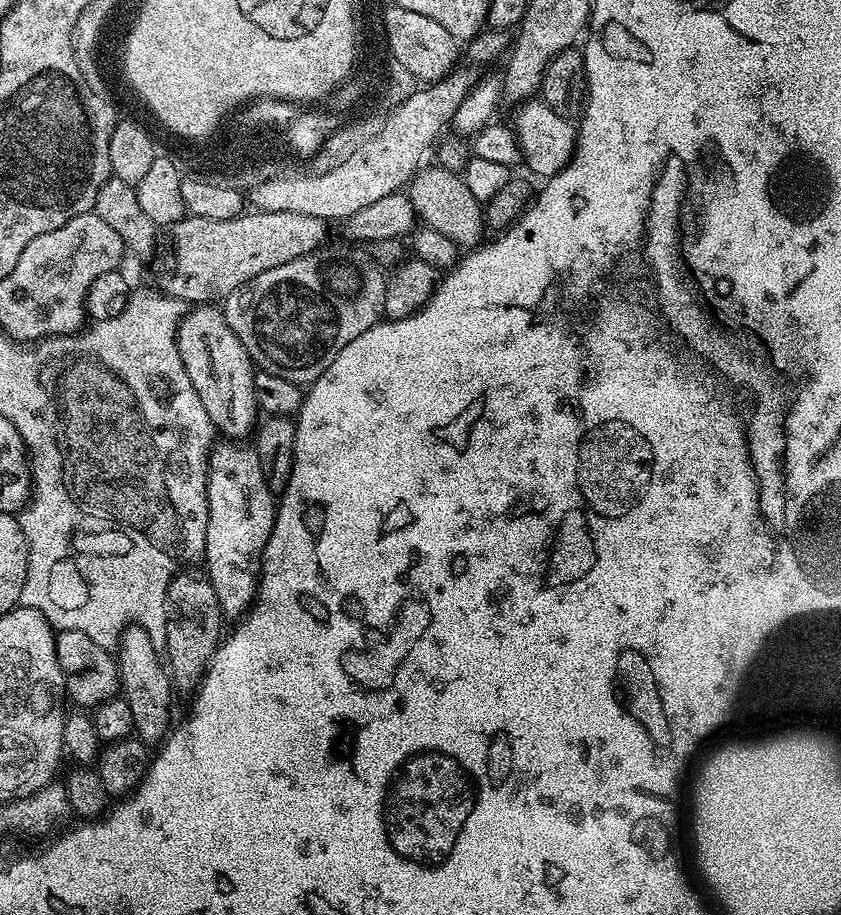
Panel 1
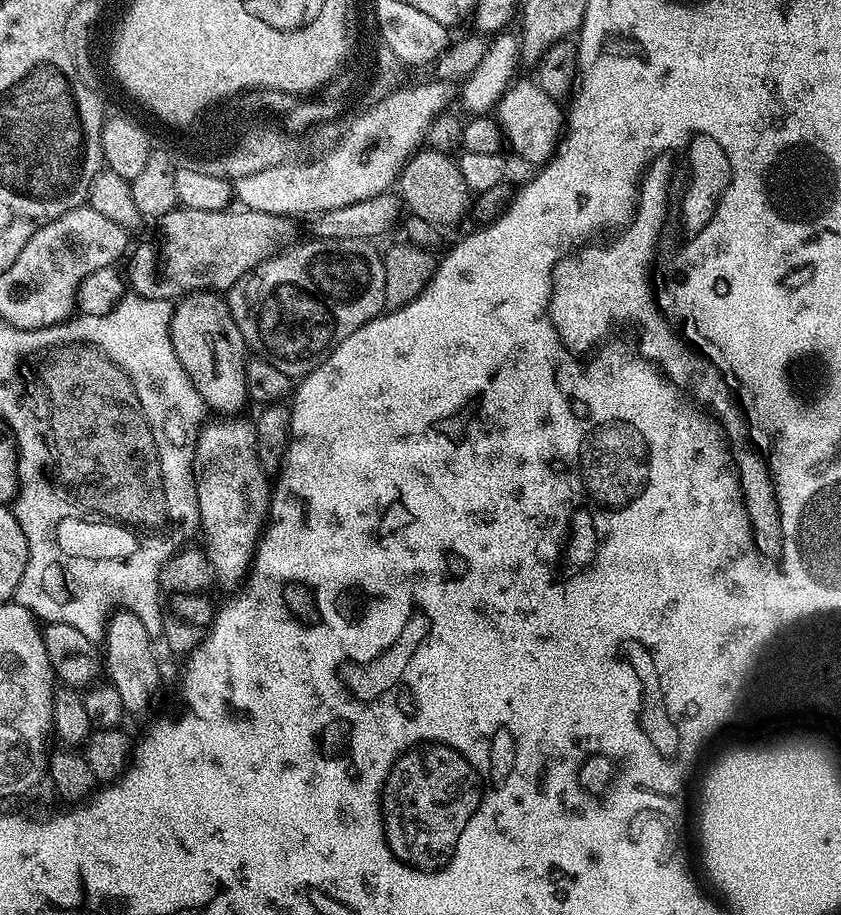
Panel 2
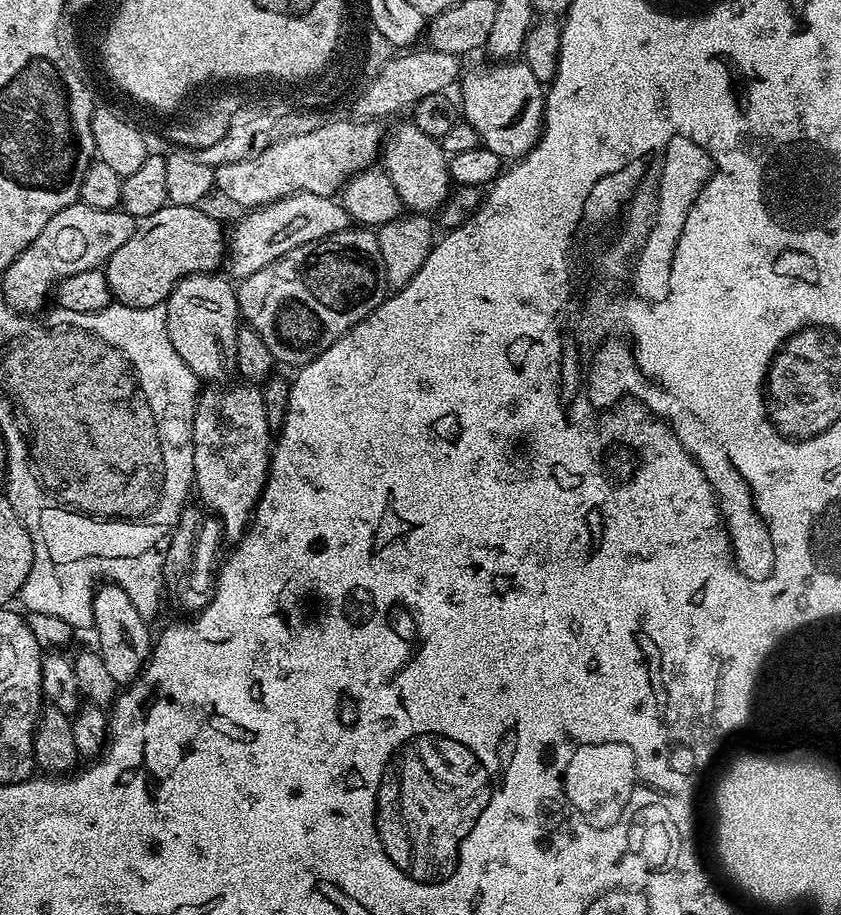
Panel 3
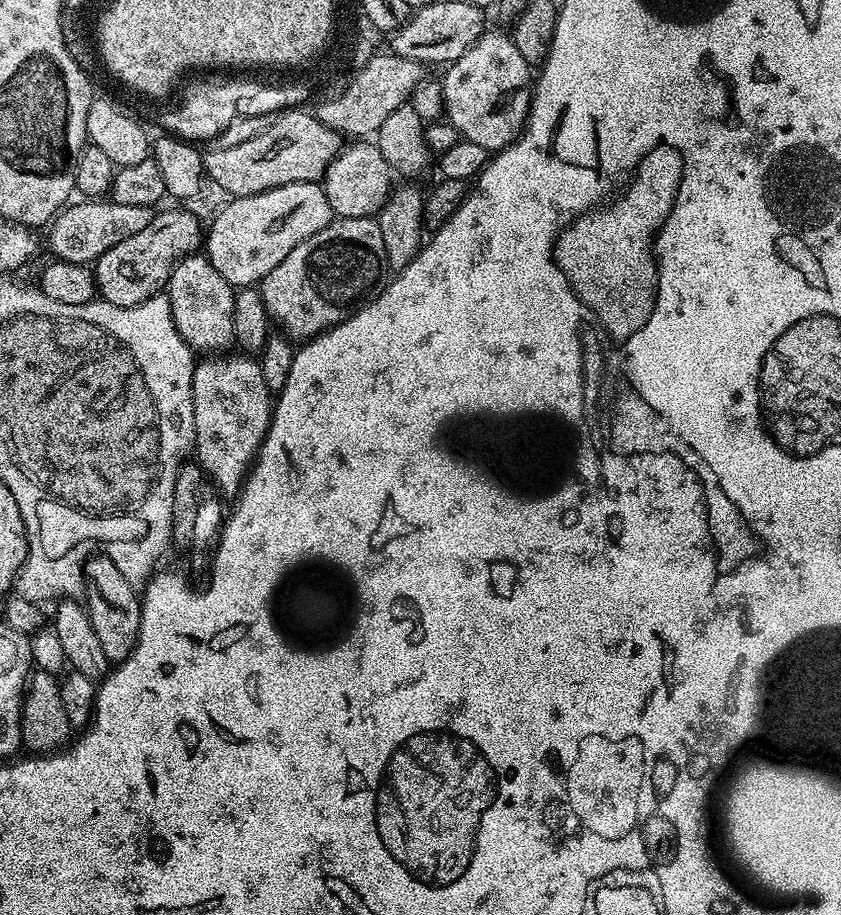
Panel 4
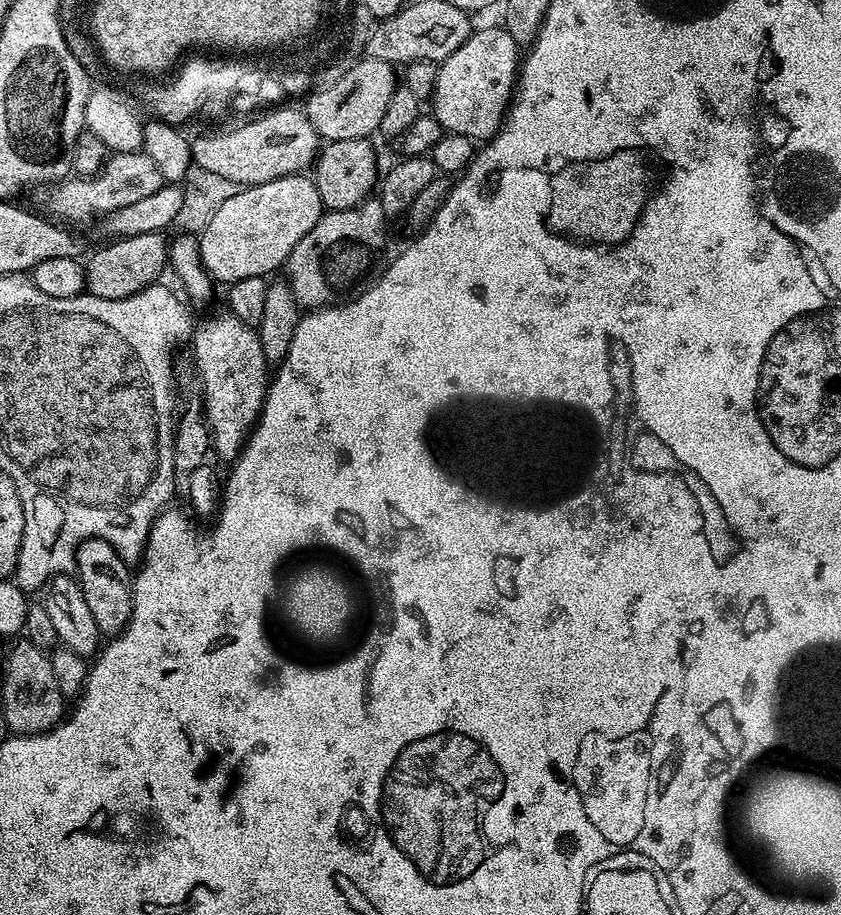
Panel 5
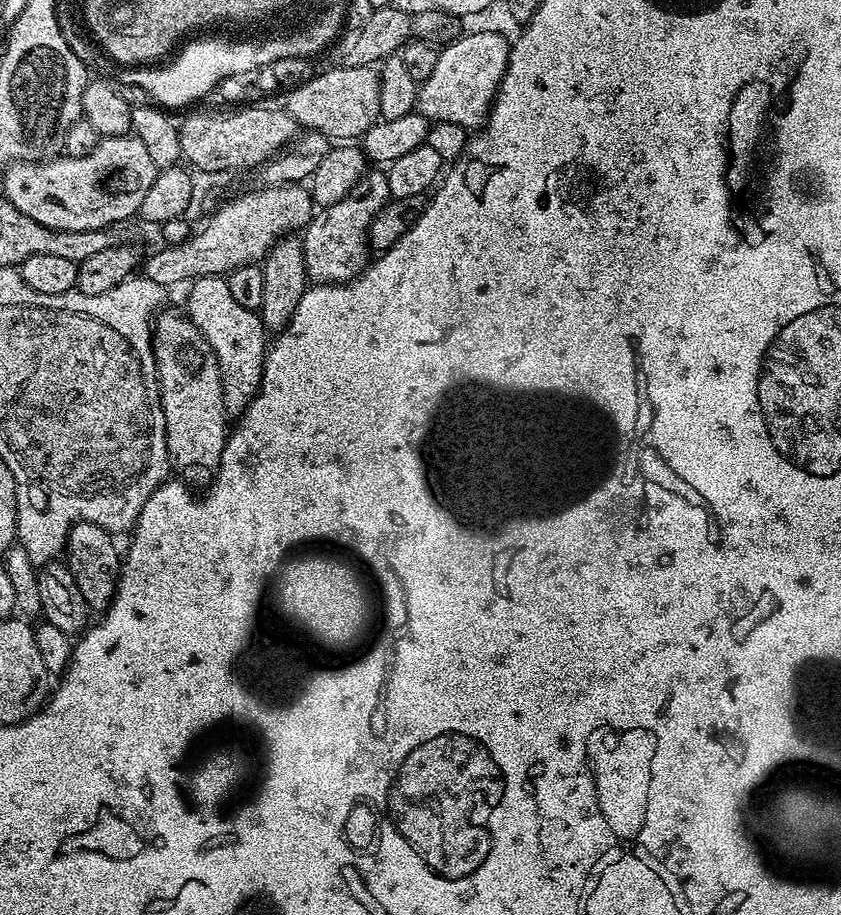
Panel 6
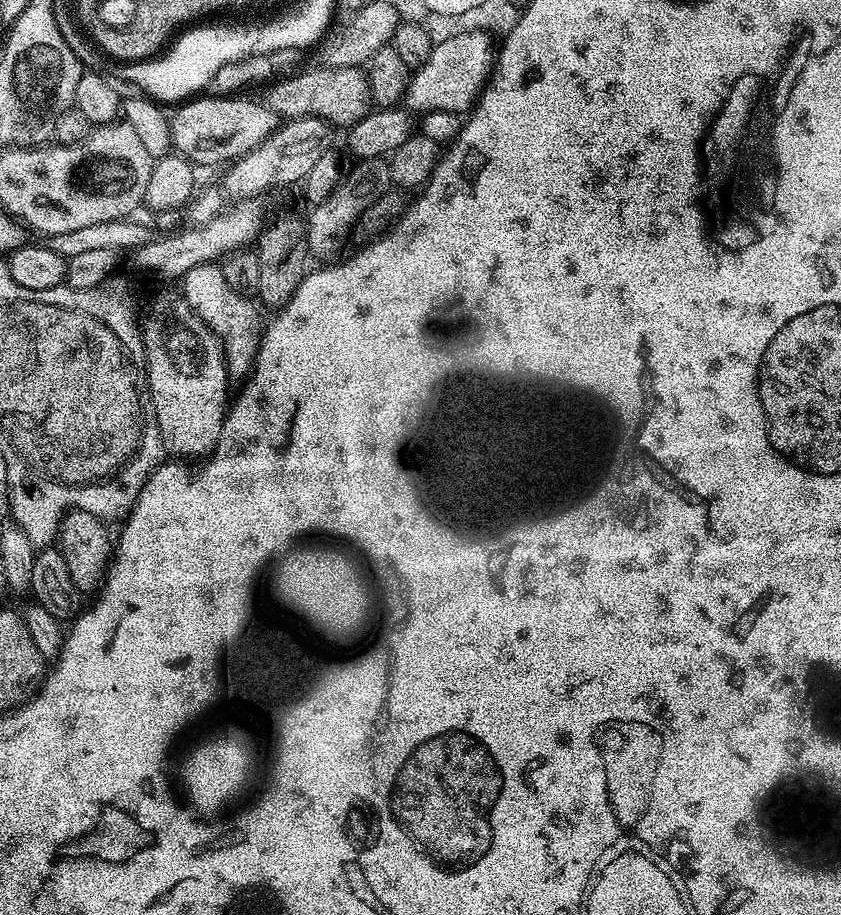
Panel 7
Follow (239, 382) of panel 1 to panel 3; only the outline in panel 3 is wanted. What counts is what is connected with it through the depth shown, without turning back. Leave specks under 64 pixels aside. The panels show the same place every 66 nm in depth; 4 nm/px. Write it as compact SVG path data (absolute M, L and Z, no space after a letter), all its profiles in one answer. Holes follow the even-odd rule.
M199 272L188 275L175 284L166 299L167 336L174 350L190 366L197 379L210 384L224 381L236 372L237 330L240 327L239 308L233 283L219 273Z

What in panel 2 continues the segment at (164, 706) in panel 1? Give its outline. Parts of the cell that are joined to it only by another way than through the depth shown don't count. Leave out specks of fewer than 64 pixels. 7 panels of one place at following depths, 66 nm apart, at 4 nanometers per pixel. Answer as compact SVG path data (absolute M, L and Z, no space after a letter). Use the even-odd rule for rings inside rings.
M116 610L109 615L104 626L102 641L102 668L108 676L107 683L122 694L122 706L125 713L140 712L152 700L152 695L160 688L160 664L156 661L156 652L152 649L154 637L146 630L142 618L127 610Z

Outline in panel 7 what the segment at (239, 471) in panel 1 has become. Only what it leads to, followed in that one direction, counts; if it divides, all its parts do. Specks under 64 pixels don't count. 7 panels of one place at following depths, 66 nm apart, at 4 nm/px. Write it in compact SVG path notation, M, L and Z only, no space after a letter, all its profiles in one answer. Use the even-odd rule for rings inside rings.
M217 263L202 264L188 271L180 282L180 290L192 309L202 318L224 345L224 358L229 375L238 380L247 377L255 364L263 336L264 320L251 297L238 294L222 275Z

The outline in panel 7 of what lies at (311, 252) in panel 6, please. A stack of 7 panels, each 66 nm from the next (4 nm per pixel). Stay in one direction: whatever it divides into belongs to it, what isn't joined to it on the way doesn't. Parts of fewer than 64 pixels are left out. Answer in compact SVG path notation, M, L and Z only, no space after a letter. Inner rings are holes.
M385 157L370 158L361 160L355 165L357 168L352 173L345 175L340 180L336 189L321 204L315 205L311 209L312 213L307 213L306 223L308 226L308 239L313 245L320 248L336 248L340 244L340 239L344 235L349 235L350 229L360 219L370 205L376 200L381 200L389 195L392 183L392 165Z

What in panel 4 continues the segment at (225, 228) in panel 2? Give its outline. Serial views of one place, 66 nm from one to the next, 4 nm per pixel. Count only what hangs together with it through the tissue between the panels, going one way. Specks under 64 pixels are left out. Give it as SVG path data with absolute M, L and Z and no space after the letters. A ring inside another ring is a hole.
M172 206L169 212L157 211L150 226L130 234L118 246L110 246L106 254L94 261L96 291L99 299L108 304L133 308L145 304L152 296L159 296L167 289L171 272L184 256L199 253L202 248L202 224L192 212L183 212L183 207Z

